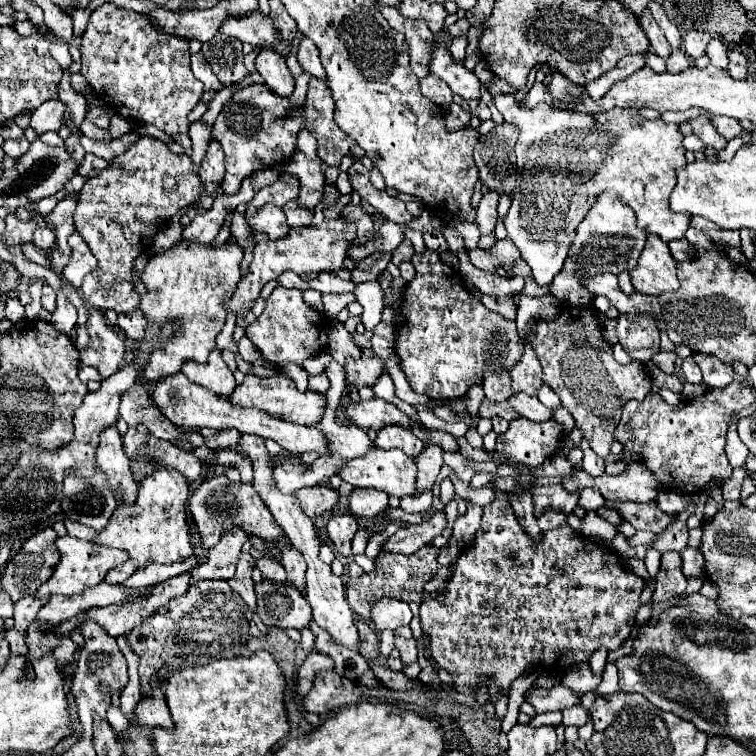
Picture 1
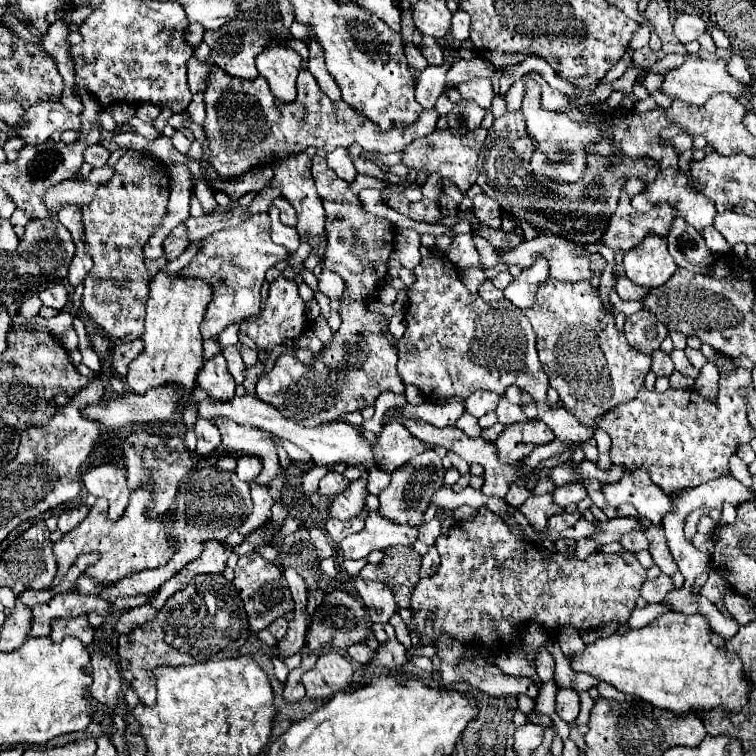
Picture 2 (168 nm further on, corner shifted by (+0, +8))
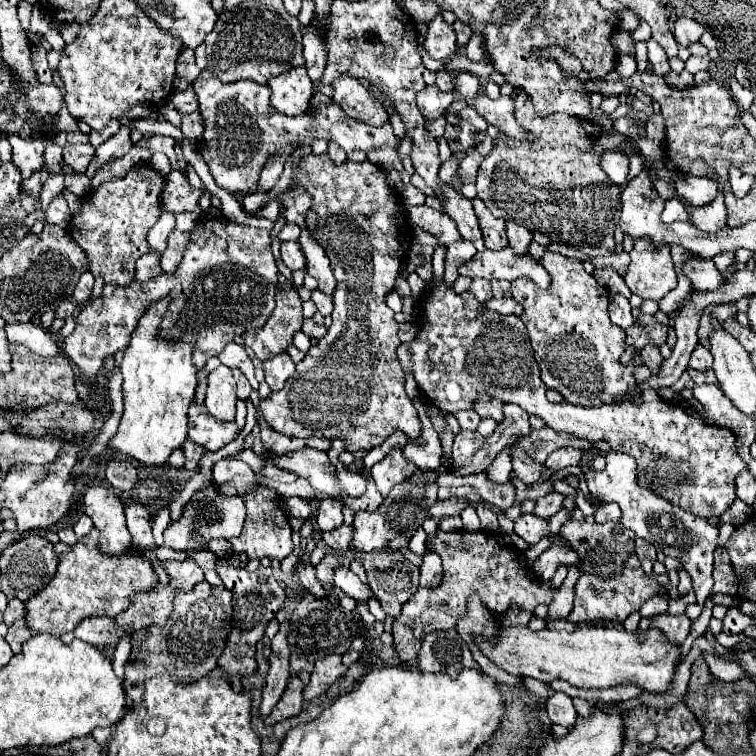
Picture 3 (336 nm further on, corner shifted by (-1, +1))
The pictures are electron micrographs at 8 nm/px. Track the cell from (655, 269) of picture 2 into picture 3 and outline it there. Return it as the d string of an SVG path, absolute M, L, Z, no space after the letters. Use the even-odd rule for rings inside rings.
M636 239L630 251L630 265L624 273L628 289L642 299L660 301L676 287L676 271L670 257L670 247L656 247L652 239Z

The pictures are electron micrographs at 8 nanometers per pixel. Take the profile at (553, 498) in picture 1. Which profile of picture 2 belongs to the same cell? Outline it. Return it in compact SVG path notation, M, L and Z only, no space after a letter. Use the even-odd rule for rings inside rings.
M543 494L543 496L529 496L521 508L519 508L525 518L529 520L529 524L535 528L535 530L543 530L547 526L547 518L553 516L553 514L561 514L565 508L557 506L553 502L553 496L551 494Z

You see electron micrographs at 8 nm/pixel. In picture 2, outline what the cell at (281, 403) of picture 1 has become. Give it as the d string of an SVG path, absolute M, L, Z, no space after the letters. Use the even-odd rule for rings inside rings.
M323 152L313 158L311 172L327 212L325 232L329 244L323 266L337 272L347 284L339 298L343 322L333 334L331 346L325 348L321 356L315 356L311 368L289 354L281 354L273 368L259 376L255 396L279 408L283 416L315 426L341 420L347 412L373 406L375 398L385 390L403 394L405 384L397 374L397 348L393 346L395 338L387 330L387 318L367 308L367 302L375 298L375 290L387 274L387 260L393 252L393 226L385 218L377 218L363 210L359 196L327 166Z

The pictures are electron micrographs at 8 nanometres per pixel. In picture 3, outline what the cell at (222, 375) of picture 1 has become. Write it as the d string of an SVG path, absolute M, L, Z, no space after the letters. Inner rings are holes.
M220 365L216 371L208 375L208 391L206 391L206 407L220 421L234 421L236 417L236 381L232 371Z

